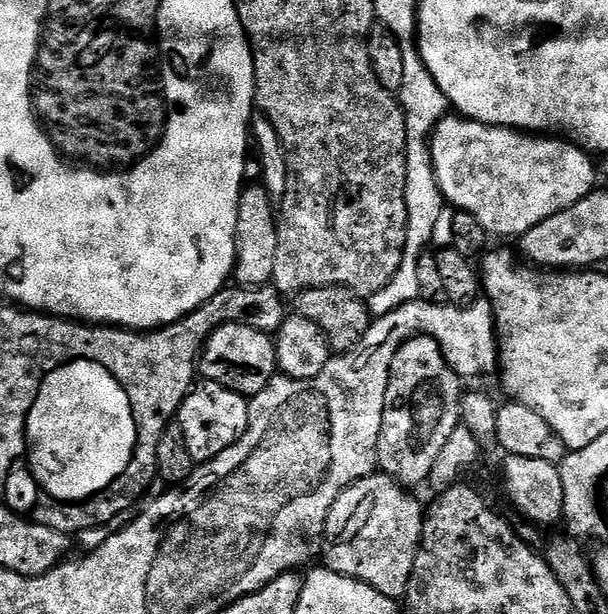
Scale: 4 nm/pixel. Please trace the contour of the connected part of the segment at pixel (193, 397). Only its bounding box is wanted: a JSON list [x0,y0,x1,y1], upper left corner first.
[175,382,249,465]

